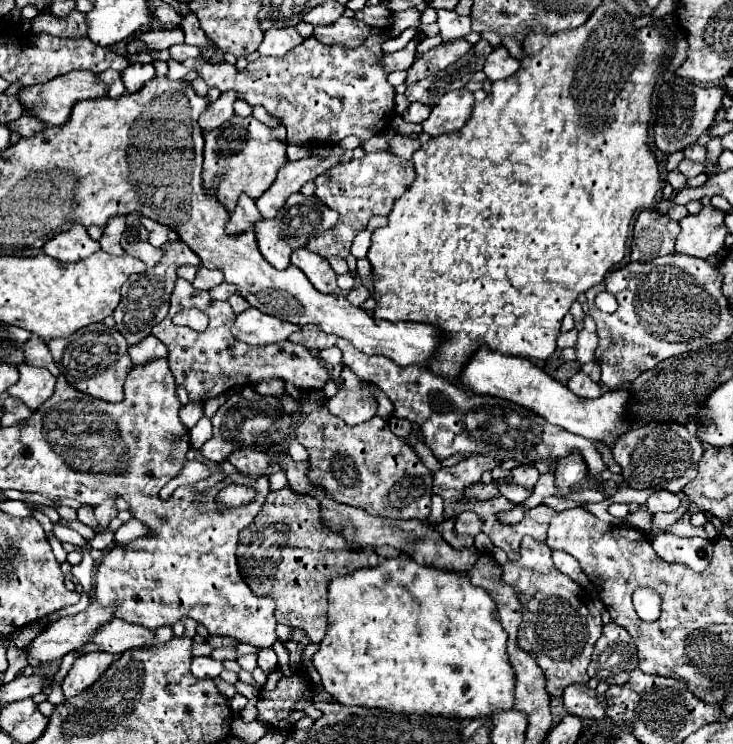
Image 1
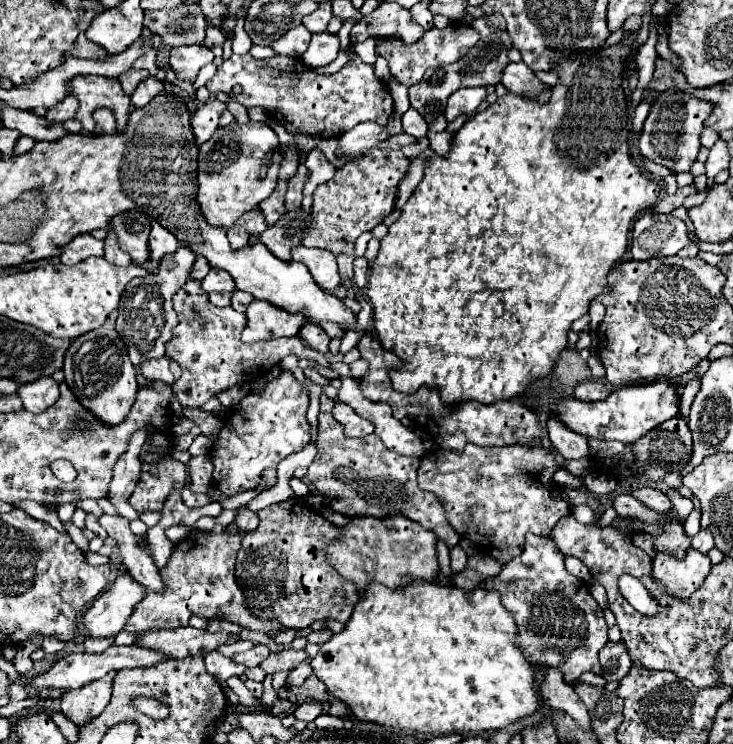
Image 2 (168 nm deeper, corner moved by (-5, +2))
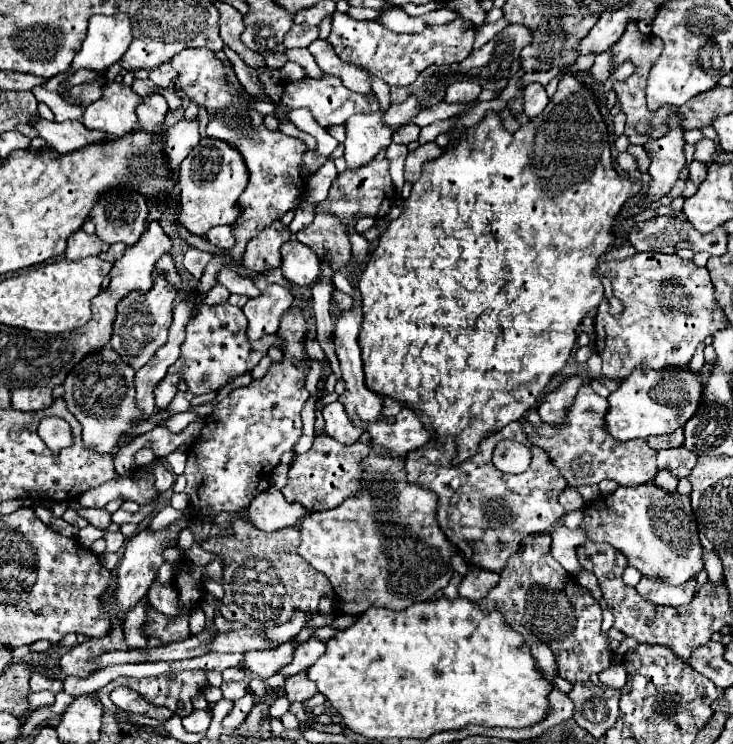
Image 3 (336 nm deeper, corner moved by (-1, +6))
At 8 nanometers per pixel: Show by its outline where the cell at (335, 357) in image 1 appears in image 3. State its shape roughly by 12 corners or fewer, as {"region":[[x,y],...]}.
{"region":[[341,272],[332,280],[338,290],[354,297],[356,289]]}

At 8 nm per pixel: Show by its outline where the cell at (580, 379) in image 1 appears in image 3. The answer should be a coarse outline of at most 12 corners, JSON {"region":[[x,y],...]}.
{"region":[[584,383],[562,427],[524,433],[572,487],[656,477],[656,453],[604,431],[608,401]]}

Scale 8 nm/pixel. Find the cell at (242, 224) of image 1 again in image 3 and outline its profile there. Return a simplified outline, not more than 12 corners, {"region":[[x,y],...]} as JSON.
{"region":[[234,225],[214,227],[206,239],[222,251],[234,247]]}

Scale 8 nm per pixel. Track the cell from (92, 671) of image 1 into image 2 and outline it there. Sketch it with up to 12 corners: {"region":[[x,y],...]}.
{"region":[[114,671],[62,699],[78,727],[94,721],[112,697]]}

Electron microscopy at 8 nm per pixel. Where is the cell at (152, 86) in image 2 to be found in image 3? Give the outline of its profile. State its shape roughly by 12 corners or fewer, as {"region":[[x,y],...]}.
{"region":[[150,93],[136,107],[140,129],[164,129],[168,103]]}

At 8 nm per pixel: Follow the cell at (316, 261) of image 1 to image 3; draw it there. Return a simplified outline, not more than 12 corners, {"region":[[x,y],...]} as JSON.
{"region":[[282,245],[282,275],[314,285],[322,263],[310,247]]}

